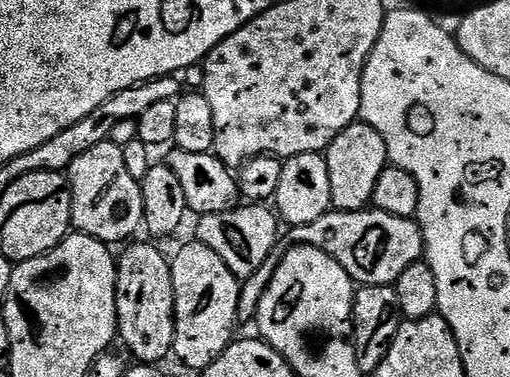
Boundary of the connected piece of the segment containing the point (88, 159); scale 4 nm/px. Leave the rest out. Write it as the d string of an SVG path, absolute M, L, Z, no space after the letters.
M111 138L103 140L74 158L66 173L72 192L72 228L109 246L131 241L144 222L140 180L132 173L124 152Z

